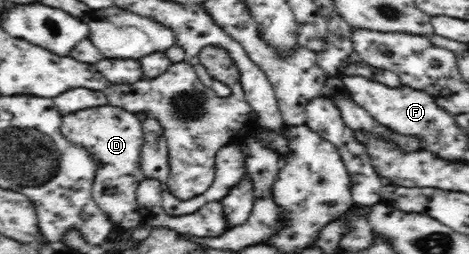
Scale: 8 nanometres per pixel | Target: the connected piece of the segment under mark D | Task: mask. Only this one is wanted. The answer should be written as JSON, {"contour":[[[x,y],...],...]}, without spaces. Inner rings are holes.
{"contour":[[[97,106],[87,108],[75,114],[69,114],[63,118],[61,134],[82,148],[97,160],[99,170],[93,184],[93,200],[99,204],[99,208],[109,214],[113,222],[121,222],[123,228],[133,228],[137,222],[141,222],[141,214],[137,212],[137,200],[135,190],[137,184],[145,178],[139,165],[141,160],[141,142],[143,142],[143,130],[141,122],[135,114],[115,108],[115,106]]]}

